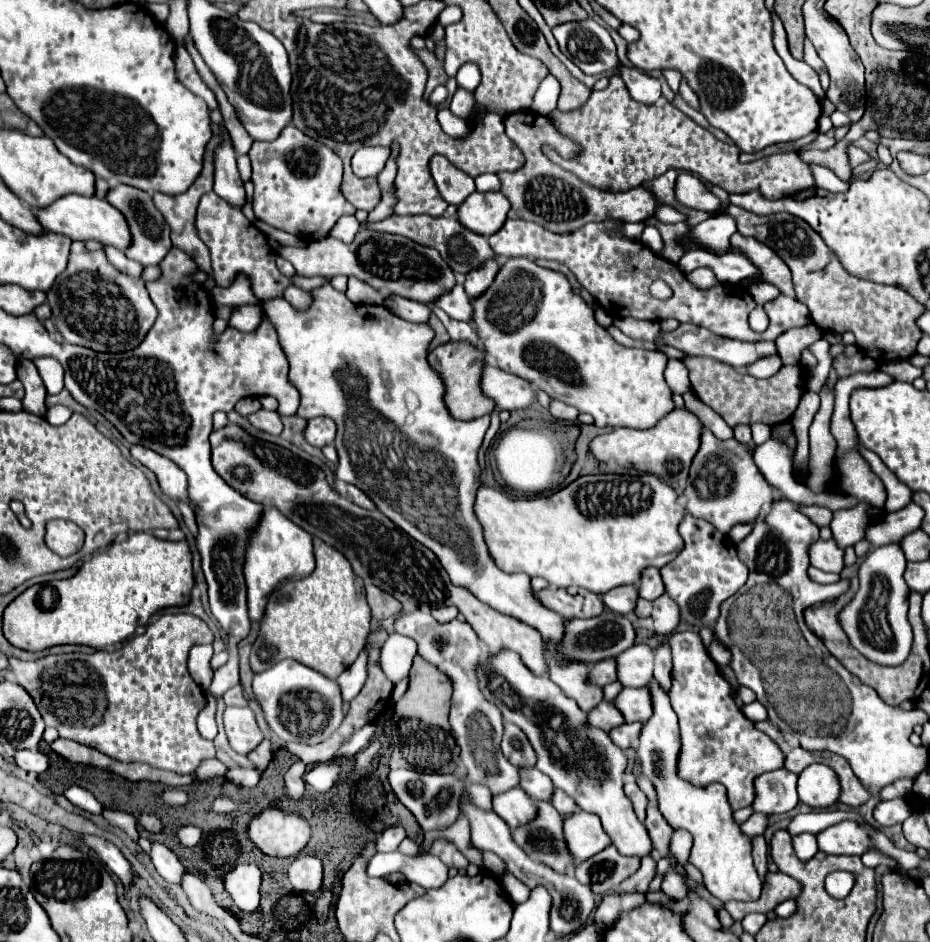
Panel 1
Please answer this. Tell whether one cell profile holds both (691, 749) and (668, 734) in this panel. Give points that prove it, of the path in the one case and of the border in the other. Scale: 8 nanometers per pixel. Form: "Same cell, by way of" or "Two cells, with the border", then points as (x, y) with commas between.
Two cells, with the border (672, 707), (674, 709), (674, 712), (676, 713), (676, 716), (678, 717), (679, 729), (681, 732), (681, 752), (679, 755), (678, 764), (679, 774)

